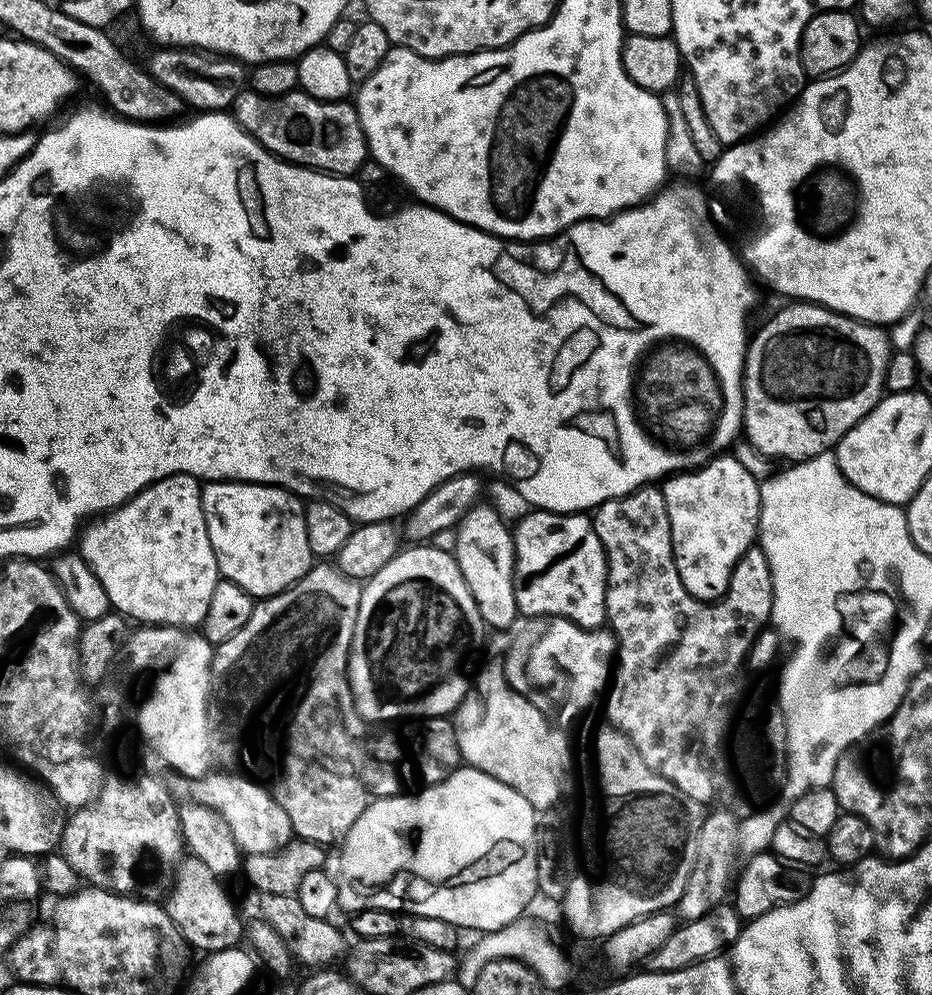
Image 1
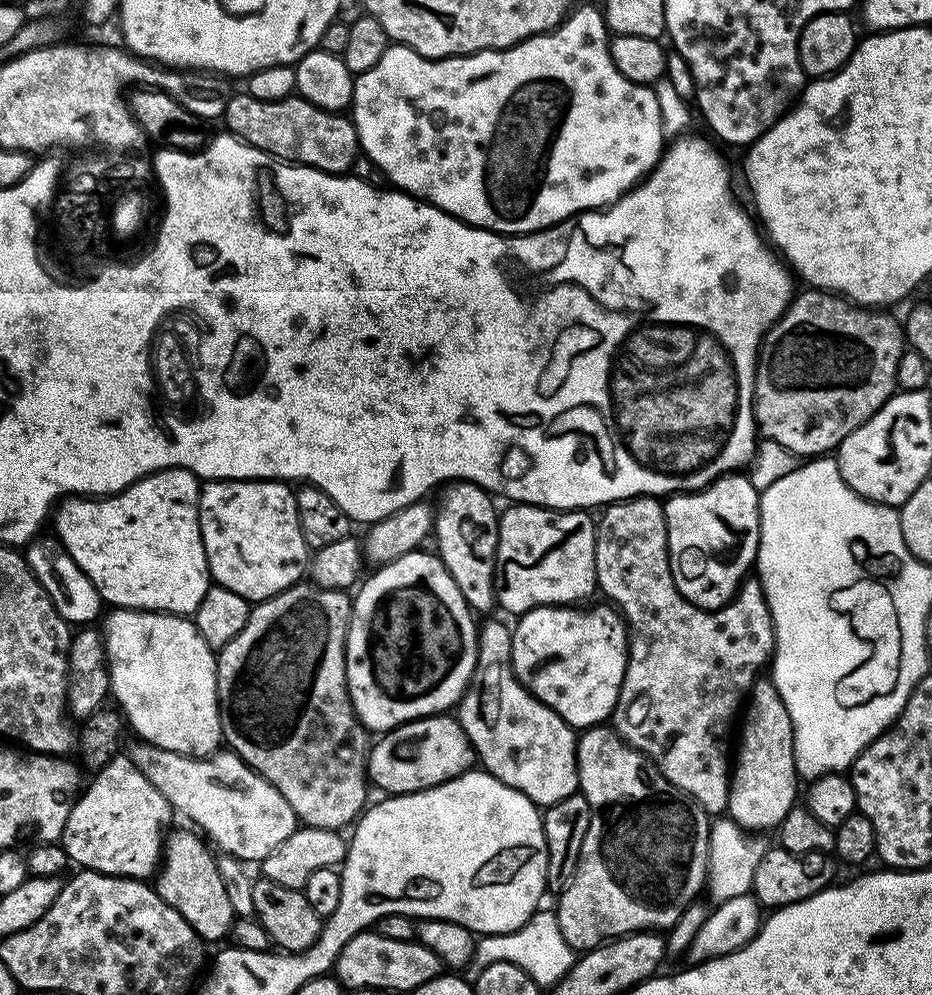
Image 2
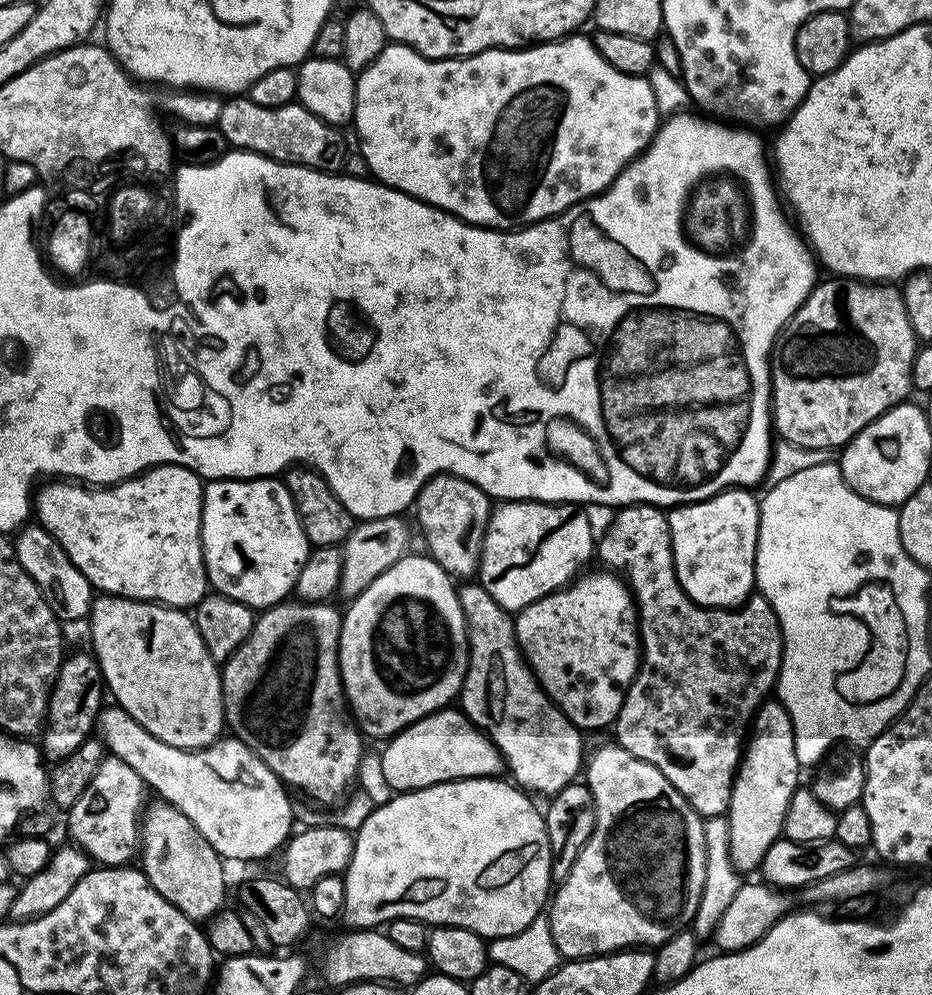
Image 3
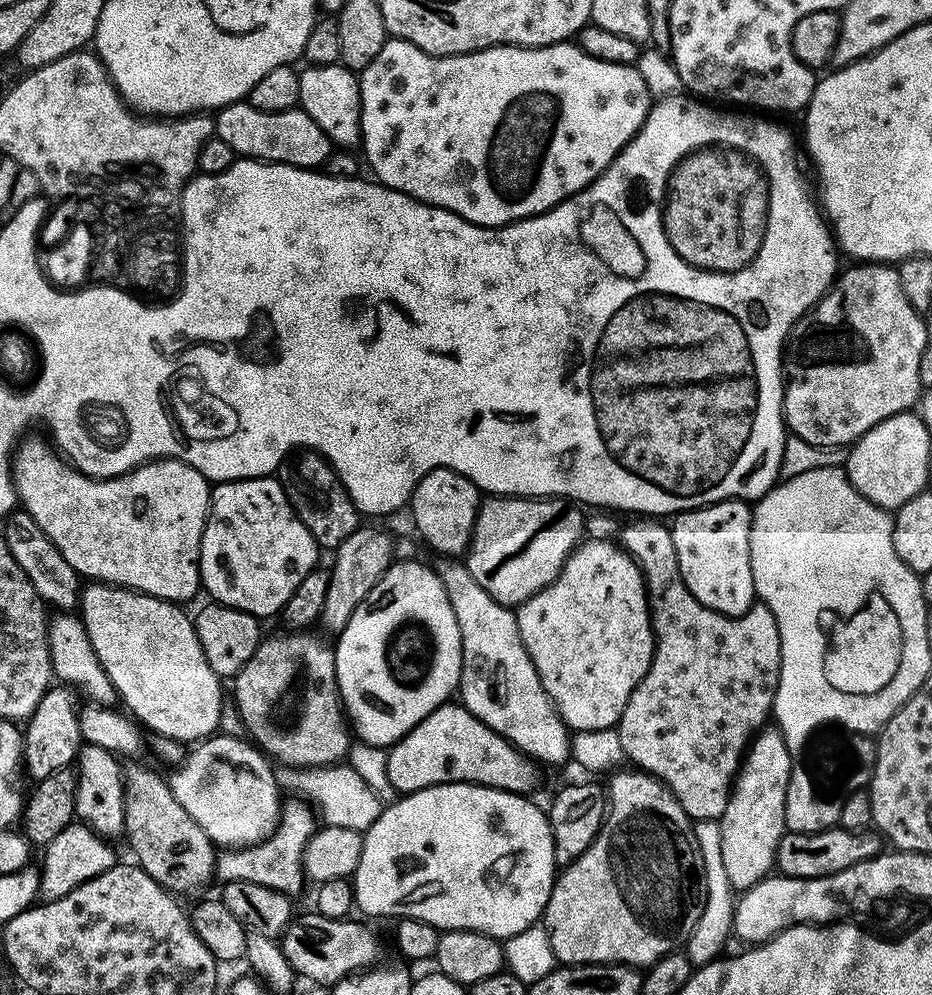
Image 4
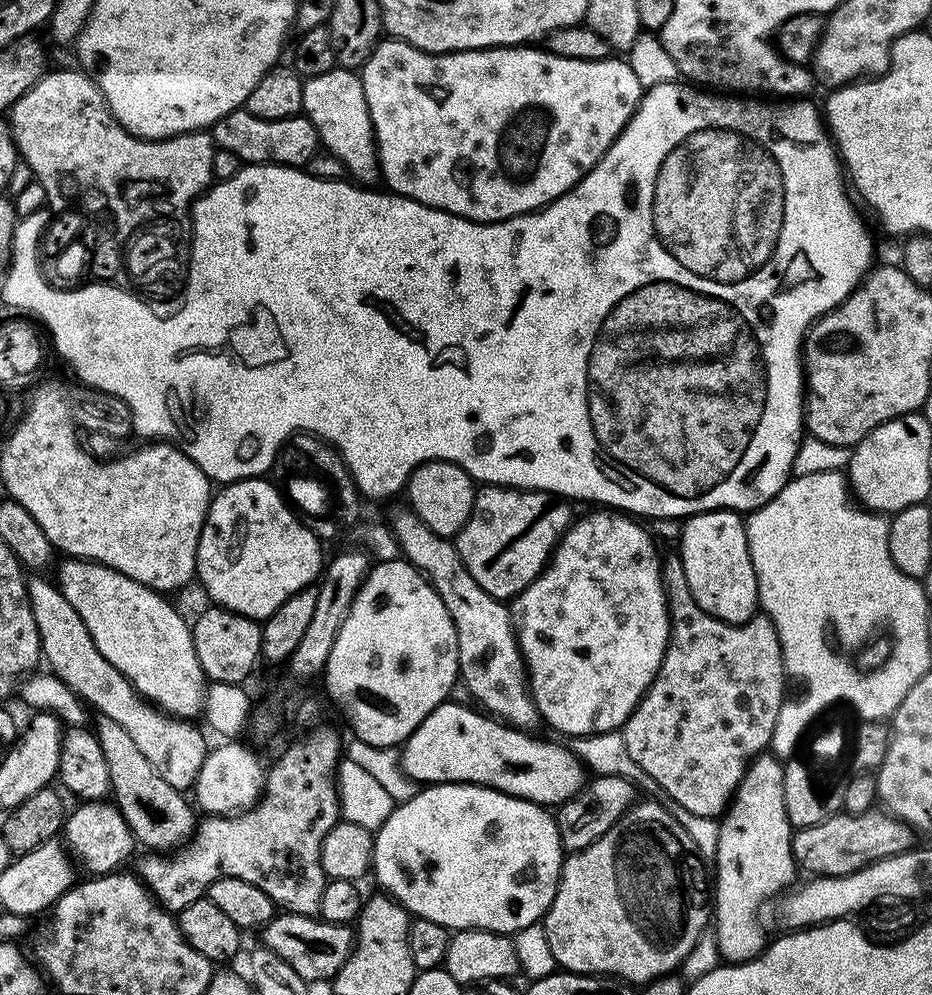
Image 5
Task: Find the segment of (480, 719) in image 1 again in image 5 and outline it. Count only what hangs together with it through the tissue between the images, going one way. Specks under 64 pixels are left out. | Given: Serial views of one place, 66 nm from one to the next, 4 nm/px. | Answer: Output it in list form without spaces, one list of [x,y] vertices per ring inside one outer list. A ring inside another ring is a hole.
[[[405,510],[390,520],[390,529],[397,538],[399,555],[412,567],[418,569],[442,598],[446,614],[454,622],[458,638],[459,679],[477,700],[485,713],[499,718],[503,723],[521,730],[532,730],[541,723],[540,712],[528,691],[528,674],[524,655],[516,641],[516,629],[512,622],[509,605],[495,600],[474,578],[462,562],[455,543],[451,539],[434,534],[426,522],[417,518],[415,512]]]

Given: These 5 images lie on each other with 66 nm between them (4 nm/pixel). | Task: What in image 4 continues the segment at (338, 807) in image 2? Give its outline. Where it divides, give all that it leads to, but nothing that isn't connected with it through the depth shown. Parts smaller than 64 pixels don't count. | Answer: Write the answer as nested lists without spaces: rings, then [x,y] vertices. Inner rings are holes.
[[[283,630],[277,636],[265,635],[261,639],[258,650],[254,650],[254,658],[250,658],[250,662],[246,662],[246,666],[242,666],[242,670],[234,677],[234,684],[236,684],[236,701],[234,707],[236,713],[240,716],[240,722],[243,731],[250,737],[252,744],[256,746],[264,754],[264,756],[271,758],[277,764],[289,764],[290,767],[296,768],[316,768],[324,765],[335,765],[341,763],[347,757],[350,738],[350,724],[346,719],[344,705],[340,699],[340,688],[336,685],[336,653],[333,645],[328,644],[323,640],[323,635],[315,636],[312,630]],[[324,724],[324,736],[318,729]]]

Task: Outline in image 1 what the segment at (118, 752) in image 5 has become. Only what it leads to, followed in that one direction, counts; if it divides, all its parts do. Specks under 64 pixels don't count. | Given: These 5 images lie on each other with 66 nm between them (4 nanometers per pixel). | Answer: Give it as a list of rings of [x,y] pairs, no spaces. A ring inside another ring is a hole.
[[[185,859],[182,871],[176,876],[176,884],[167,899],[166,907],[174,926],[182,930],[188,944],[197,953],[211,954],[235,948],[245,935],[245,925],[242,920],[240,924],[240,916],[224,888],[228,889],[219,877],[211,872],[210,867],[199,859]]]

